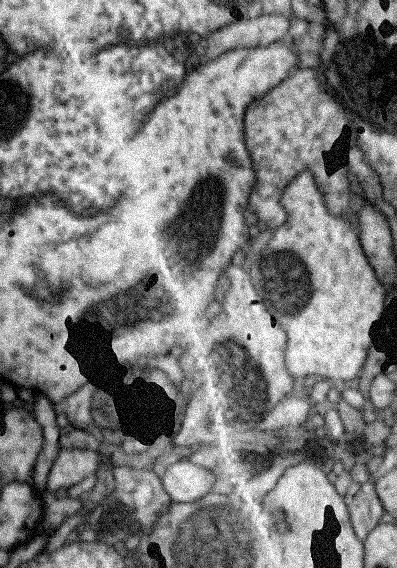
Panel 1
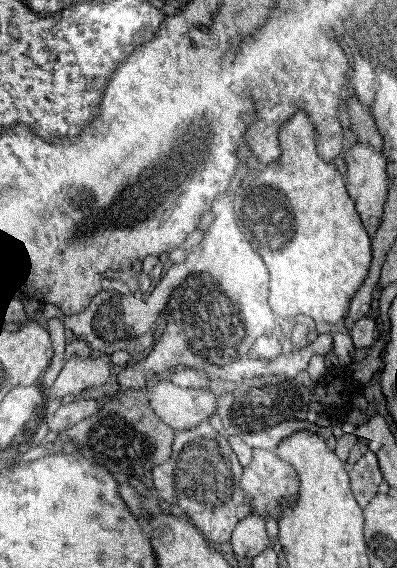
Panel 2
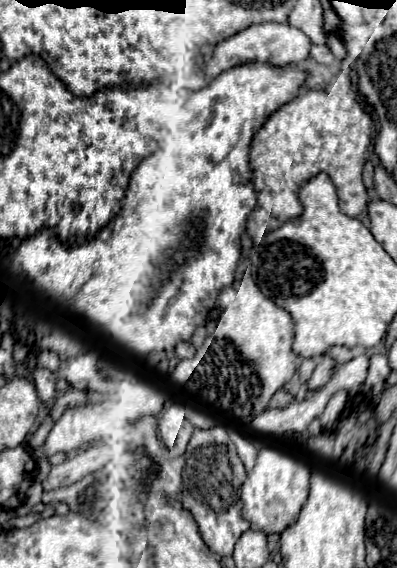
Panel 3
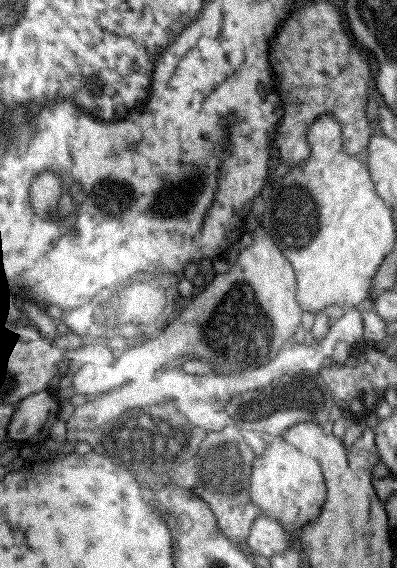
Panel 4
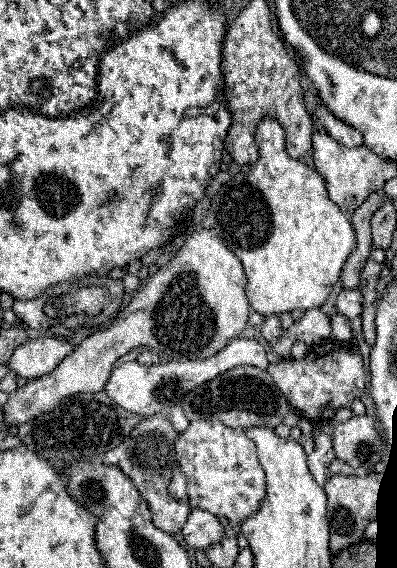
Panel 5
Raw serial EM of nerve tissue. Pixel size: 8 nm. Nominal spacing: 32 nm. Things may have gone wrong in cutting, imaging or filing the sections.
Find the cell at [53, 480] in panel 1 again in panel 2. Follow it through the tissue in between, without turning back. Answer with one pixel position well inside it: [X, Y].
[77, 375]

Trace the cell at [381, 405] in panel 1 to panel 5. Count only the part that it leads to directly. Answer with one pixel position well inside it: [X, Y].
[349, 303]

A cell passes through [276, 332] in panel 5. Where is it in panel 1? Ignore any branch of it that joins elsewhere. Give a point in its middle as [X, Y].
[319, 393]

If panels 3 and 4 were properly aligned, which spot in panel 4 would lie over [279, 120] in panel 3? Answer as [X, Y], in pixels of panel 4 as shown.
[292, 29]

